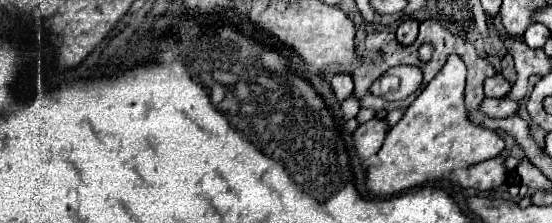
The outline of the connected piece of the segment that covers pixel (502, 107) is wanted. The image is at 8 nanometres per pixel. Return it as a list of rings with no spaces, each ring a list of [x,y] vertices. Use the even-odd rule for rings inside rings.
[[[486,98],[480,104],[480,112],[488,118],[508,118],[520,110],[520,102],[508,98]]]

